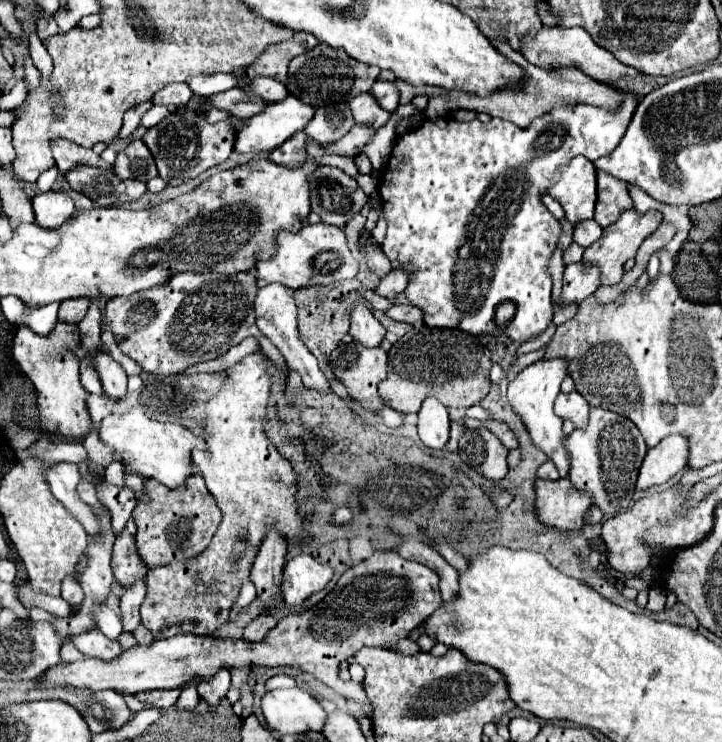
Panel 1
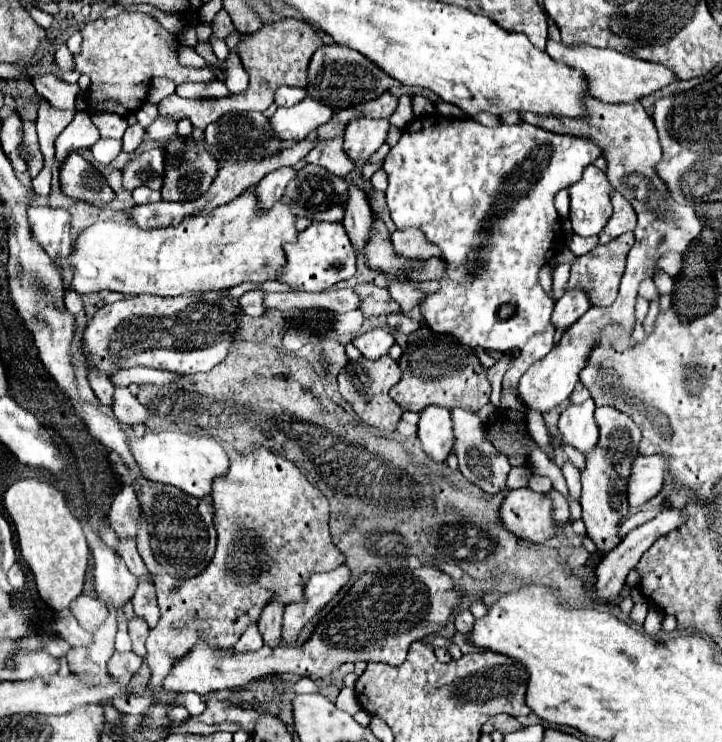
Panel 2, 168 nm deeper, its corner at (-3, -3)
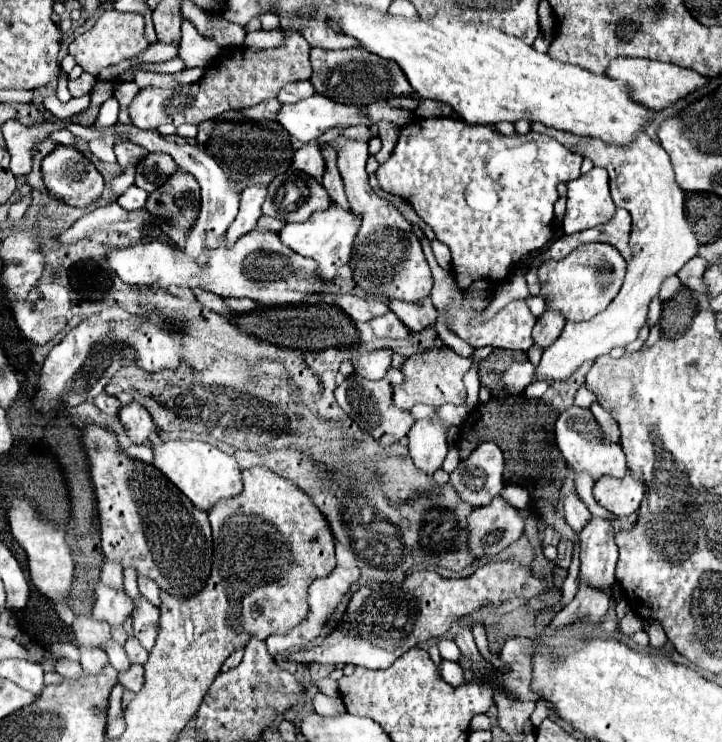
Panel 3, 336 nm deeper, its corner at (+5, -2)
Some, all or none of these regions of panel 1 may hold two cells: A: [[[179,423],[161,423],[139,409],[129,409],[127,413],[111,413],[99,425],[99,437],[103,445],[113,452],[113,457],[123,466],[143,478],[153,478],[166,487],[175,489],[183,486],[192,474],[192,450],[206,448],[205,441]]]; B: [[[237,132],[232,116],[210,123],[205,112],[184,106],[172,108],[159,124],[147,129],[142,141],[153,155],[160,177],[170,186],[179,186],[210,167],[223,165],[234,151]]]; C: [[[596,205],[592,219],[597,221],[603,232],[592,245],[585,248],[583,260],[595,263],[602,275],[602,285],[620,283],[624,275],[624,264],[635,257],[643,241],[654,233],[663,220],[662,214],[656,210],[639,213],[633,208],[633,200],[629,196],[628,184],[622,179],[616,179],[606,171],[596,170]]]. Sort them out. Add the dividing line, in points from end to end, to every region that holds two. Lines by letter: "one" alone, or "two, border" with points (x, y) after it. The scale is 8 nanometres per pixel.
A: one
B: one
C: two, border (632, 208), (624, 209), (610, 225), (603, 228)

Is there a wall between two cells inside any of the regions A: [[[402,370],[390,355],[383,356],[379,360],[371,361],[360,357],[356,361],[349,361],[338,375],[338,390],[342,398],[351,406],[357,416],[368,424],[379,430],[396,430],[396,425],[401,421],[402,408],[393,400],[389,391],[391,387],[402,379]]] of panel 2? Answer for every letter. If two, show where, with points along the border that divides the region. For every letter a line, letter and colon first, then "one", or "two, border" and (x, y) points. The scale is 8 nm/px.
A: one

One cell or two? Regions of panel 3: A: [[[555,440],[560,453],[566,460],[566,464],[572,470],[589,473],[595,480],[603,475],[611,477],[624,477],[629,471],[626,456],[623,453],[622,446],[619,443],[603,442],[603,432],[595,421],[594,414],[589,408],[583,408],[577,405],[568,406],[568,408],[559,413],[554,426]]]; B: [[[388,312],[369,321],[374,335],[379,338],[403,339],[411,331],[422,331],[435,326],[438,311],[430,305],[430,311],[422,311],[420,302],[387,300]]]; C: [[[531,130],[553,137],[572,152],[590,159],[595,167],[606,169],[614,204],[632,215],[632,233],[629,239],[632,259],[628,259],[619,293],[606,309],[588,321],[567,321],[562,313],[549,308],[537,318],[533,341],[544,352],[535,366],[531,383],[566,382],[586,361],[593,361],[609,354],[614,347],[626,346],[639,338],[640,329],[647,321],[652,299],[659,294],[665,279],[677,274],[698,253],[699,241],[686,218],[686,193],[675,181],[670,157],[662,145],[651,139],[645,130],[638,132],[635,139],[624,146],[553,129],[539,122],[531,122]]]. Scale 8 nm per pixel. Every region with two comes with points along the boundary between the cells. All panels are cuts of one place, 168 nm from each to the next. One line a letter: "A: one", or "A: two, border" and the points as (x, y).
A: one
B: two, border (389, 310), (399, 320), (410, 331)
C: two, border (567, 321), (557, 337), (543, 349)

